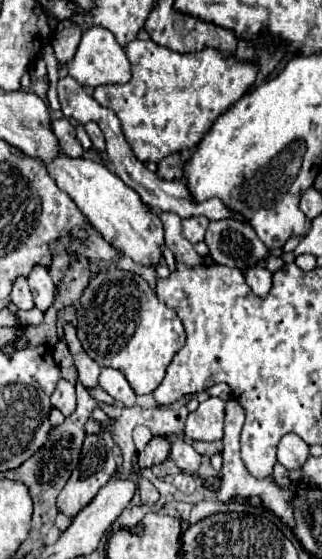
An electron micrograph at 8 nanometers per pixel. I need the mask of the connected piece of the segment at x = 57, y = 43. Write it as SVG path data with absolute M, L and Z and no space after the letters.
M62 20L58 24L56 34L52 38L52 48L54 48L54 56L56 56L58 64L68 64L74 58L80 38L82 38L80 26L72 24L70 20Z

